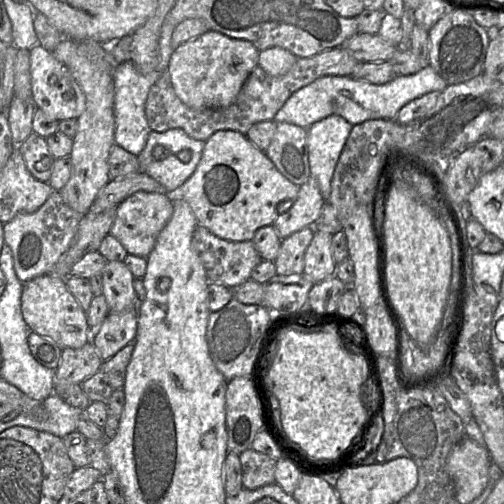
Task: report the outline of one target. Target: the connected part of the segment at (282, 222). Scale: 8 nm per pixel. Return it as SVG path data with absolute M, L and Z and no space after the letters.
M313 177L299 187L294 205L285 213L279 214L272 226L281 239L307 227L313 227L321 216L325 200L319 185Z

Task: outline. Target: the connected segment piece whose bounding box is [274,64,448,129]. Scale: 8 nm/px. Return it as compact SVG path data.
M430 64L415 74L396 76L382 85L351 76L323 76L292 94L276 113L274 121L307 129L330 115L339 115L352 125L375 119L394 120L398 111L410 101L432 91L443 91L447 85Z

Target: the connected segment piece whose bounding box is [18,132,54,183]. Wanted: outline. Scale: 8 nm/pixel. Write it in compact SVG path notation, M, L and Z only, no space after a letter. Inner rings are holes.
M32 132L18 147L29 172L37 180L47 183L51 177L54 157L48 148L46 138ZM40 160L44 163L42 171L38 171L35 167Z

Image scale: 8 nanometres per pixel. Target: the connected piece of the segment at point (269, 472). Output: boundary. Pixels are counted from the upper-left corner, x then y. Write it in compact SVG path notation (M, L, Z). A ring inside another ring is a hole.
M251 447L239 454L243 488L255 490L275 482L276 460Z

